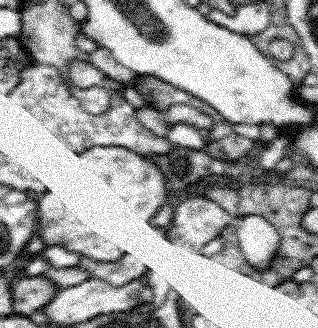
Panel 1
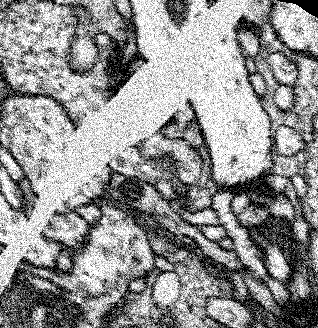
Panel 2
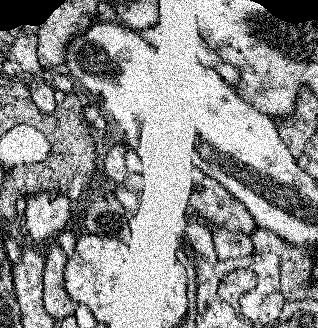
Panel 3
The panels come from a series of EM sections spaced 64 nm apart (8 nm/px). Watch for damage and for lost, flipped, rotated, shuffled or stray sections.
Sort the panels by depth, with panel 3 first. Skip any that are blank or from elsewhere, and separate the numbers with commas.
3, 1, 2

